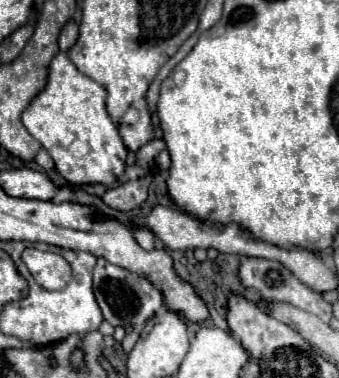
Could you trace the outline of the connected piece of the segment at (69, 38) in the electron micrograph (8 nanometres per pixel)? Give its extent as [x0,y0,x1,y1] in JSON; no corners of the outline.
[58,21,78,53]

